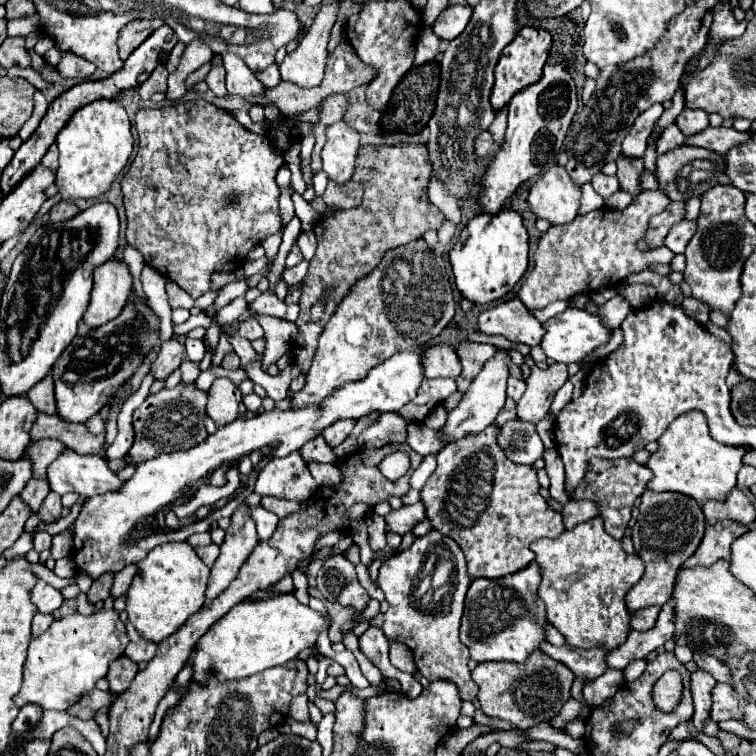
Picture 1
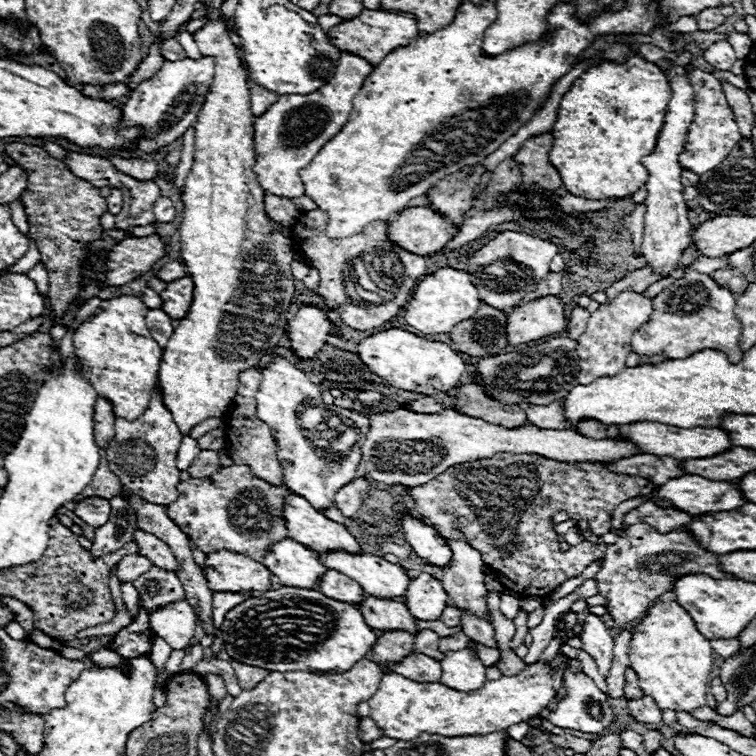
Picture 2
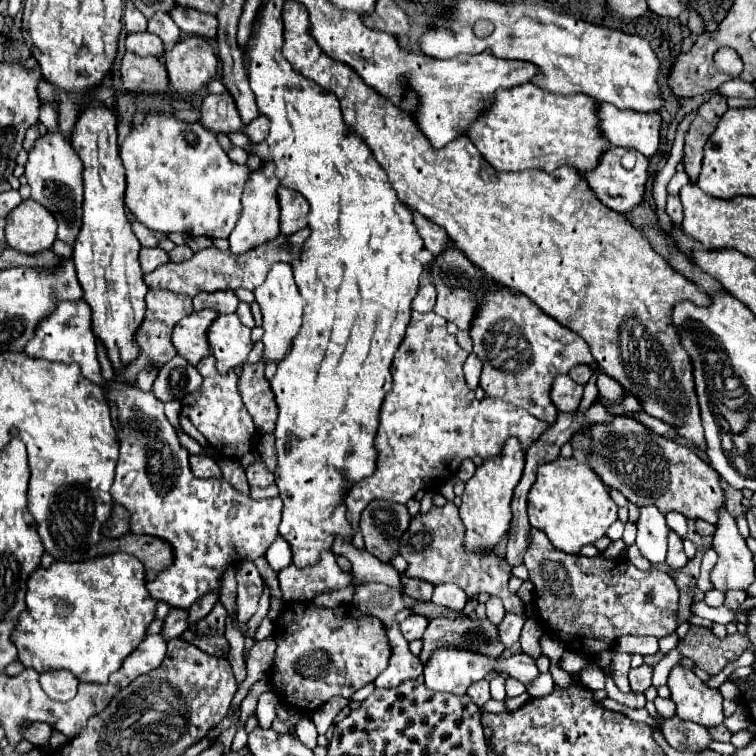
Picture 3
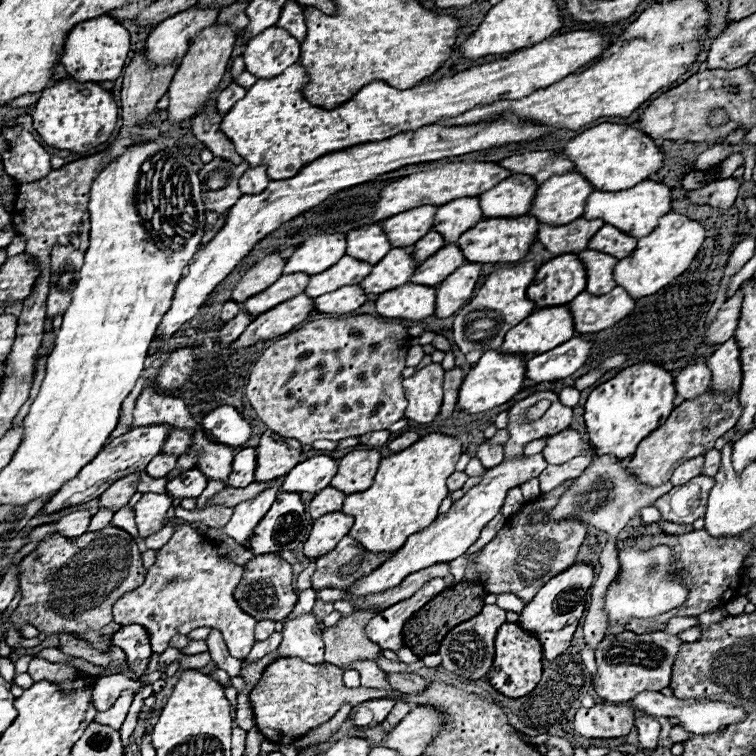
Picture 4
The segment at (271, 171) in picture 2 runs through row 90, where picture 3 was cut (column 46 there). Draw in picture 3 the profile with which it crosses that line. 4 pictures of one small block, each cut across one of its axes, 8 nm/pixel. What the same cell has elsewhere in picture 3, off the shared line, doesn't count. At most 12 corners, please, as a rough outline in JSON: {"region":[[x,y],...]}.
{"region":[[56,304],[24,352],[102,386],[90,308]]}

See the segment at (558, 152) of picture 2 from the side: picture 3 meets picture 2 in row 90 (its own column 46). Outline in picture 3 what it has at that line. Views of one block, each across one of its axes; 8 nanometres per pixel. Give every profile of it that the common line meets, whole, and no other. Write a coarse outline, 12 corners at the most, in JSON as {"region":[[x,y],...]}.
{"region":[[124,552],[36,568],[18,660],[106,684],[156,600]]}

